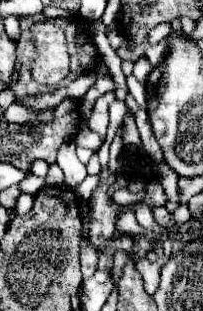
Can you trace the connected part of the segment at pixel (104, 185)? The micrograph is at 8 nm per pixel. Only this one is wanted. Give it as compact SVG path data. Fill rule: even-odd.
M103 169L101 183L93 193L93 199L89 205L93 207L91 213L91 245L95 249L101 249L107 241L115 237L115 221L117 221L117 205L107 199L107 189L115 181L117 175Z

